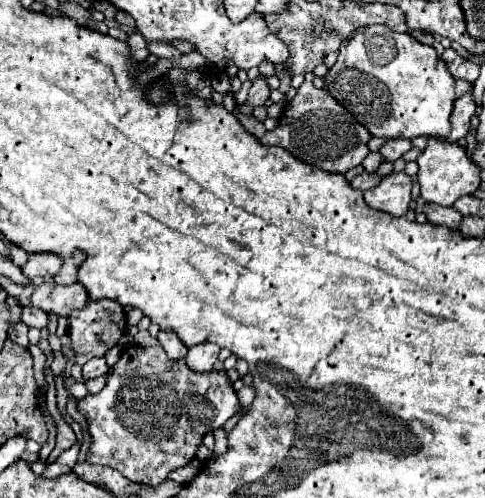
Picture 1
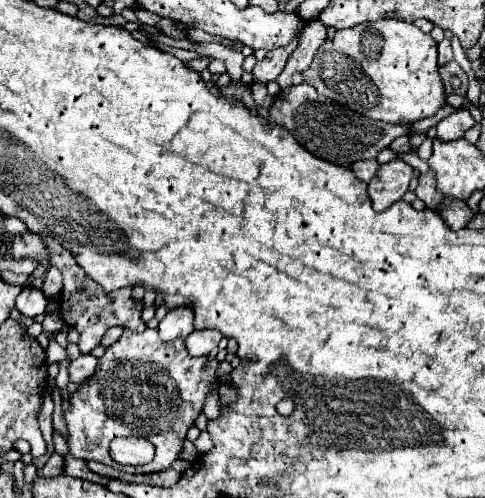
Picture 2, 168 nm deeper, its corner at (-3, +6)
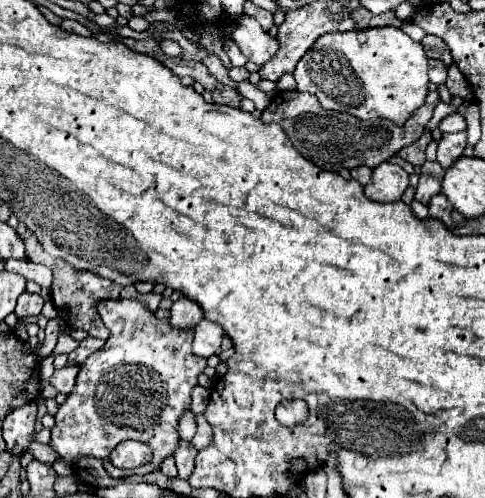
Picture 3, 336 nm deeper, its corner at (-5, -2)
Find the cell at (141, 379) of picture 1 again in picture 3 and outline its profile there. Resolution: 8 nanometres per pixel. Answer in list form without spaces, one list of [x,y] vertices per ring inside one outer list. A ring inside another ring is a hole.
[[[106,300],[98,304],[98,312],[110,330],[110,338],[106,344],[94,352],[82,366],[76,378],[74,390],[68,394],[66,402],[60,406],[56,418],[56,426],[52,428],[52,448],[64,458],[68,464],[74,464],[78,458],[100,458],[104,460],[104,468],[112,478],[118,478],[118,468],[108,462],[108,454],[122,440],[138,440],[152,448],[152,462],[132,470],[132,474],[148,474],[160,468],[162,460],[172,456],[178,448],[180,434],[178,422],[186,410],[190,410],[192,390],[198,384],[198,374],[206,368],[206,358],[198,358],[190,352],[190,344],[194,340],[194,330],[176,330],[168,324],[168,320],[158,320],[148,312],[142,300]]]

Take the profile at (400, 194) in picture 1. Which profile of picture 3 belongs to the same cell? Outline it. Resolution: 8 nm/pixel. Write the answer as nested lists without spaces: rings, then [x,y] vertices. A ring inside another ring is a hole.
[[[382,162],[372,170],[372,180],[364,186],[370,200],[380,204],[392,204],[402,198],[408,188],[408,174],[390,162]]]

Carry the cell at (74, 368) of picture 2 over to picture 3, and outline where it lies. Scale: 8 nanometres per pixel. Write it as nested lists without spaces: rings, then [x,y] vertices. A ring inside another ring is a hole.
[[[64,366],[62,370],[54,372],[50,384],[62,394],[70,394],[70,390],[74,388],[76,376],[78,376],[78,366]]]

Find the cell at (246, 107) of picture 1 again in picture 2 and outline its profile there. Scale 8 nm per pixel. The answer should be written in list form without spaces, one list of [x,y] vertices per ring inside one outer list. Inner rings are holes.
[[[294,36],[294,40],[288,46],[270,50],[266,54],[266,58],[254,66],[254,70],[252,70],[254,80],[260,80],[260,82],[272,82],[272,80],[276,80],[276,76],[282,72],[288,56],[294,52],[296,46],[298,46],[298,36]]]

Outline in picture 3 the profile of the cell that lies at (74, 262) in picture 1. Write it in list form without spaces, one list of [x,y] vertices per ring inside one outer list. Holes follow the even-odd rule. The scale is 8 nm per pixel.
[[[20,222],[20,226],[16,228],[16,232],[24,238],[24,244],[26,244],[26,256],[28,256],[32,262],[40,262],[40,264],[48,266],[48,268],[54,272],[54,282],[52,282],[52,302],[54,302],[54,306],[58,308],[58,318],[64,320],[68,326],[80,328],[80,330],[88,332],[88,336],[108,340],[110,332],[108,332],[108,328],[104,326],[104,322],[98,320],[98,310],[96,310],[96,306],[98,306],[100,302],[108,300],[108,298],[140,298],[140,300],[144,300],[144,302],[148,304],[150,312],[156,312],[156,308],[158,308],[158,304],[160,304],[160,300],[162,300],[160,296],[156,296],[156,294],[146,294],[146,296],[142,296],[142,294],[136,294],[134,286],[120,288],[120,286],[116,286],[116,284],[110,284],[108,294],[98,294],[98,288],[100,288],[100,286],[102,286],[102,288],[106,286],[106,282],[102,282],[100,276],[90,274],[90,272],[76,272],[76,270],[72,270],[64,260],[46,254],[46,252],[42,250],[40,242],[36,240],[36,236],[34,236],[22,222]]]

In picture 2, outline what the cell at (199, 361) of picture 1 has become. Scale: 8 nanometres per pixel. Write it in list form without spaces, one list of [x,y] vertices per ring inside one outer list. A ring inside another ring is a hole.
[[[194,330],[188,338],[186,338],[186,350],[192,356],[204,356],[210,354],[218,342],[222,340],[222,332],[218,330]]]

